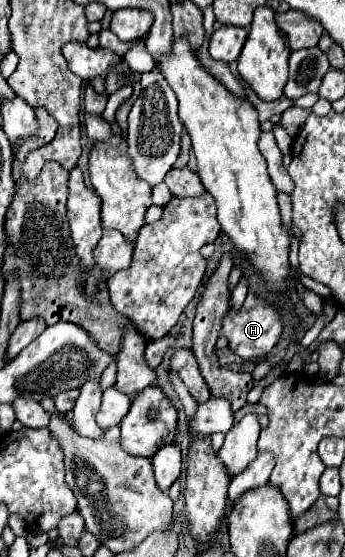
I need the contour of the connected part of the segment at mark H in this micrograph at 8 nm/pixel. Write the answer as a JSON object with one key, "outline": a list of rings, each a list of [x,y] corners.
{"outline":[[[249,292],[241,312],[229,310],[227,318],[223,320],[221,336],[225,336],[229,340],[229,348],[237,356],[241,356],[245,360],[251,360],[251,358],[267,356],[271,352],[271,348],[277,344],[277,340],[281,336],[281,330],[283,330],[283,326],[281,326],[281,316],[279,316],[277,308],[275,306],[267,306],[265,302],[255,298],[253,292]]]}

